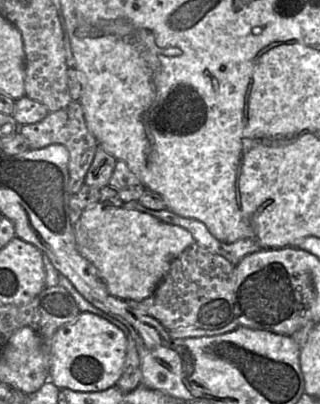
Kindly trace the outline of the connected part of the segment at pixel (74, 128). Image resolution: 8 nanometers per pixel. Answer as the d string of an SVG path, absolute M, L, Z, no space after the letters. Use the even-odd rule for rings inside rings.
M72 100L66 107L49 112L41 121L25 124L19 127L19 132L25 138L29 149L42 149L52 144L63 145L69 154L68 174L70 195L76 193L85 184L86 173L93 162L98 142L89 132L84 111L79 101Z

